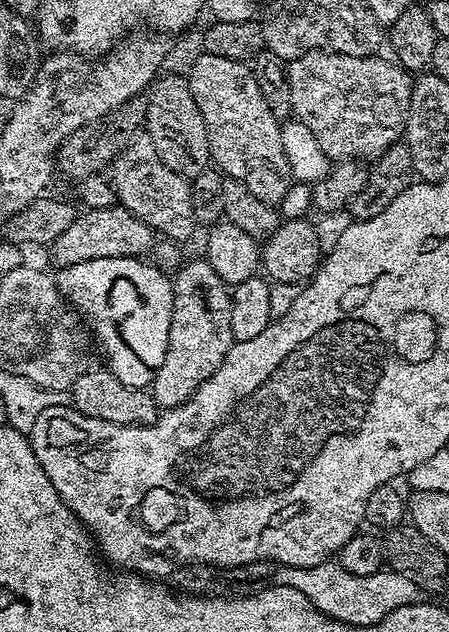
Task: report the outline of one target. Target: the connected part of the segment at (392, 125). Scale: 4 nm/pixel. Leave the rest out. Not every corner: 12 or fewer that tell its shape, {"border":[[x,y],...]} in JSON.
{"border":[[379,54],[287,64],[292,115],[332,161],[404,134],[413,76]]}

